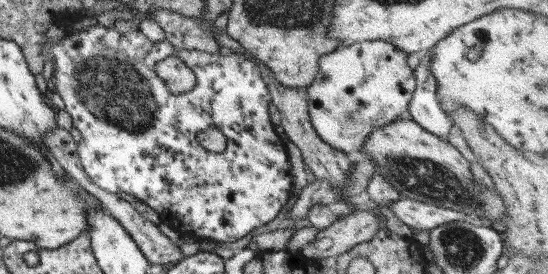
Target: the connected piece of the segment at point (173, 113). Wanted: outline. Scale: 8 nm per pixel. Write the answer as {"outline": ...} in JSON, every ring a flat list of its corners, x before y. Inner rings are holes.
{"outline":[[100,24,89,26,84,31,70,31,68,29,66,36,60,38,54,44,43,43,42,55,44,61,52,61,54,71,52,81,56,87,56,92,60,95,65,103,65,110,72,116,73,127,76,127,82,135,81,141,78,143,78,156,83,165,84,171,91,177,91,180,110,193,130,193,152,207,158,212,162,222,167,223,180,234,188,236,196,236,199,239,212,239,213,241,234,243,246,235,250,235,254,228,266,225,270,221,274,221,278,217,278,213,282,211,282,207,286,205,290,194,293,190,292,169,289,161,289,155,285,143,282,142,280,136,276,133,275,126,270,122,270,114,268,114,268,105,272,102,270,90,266,87,262,79,261,71,257,65,244,57,242,54,221,55,219,53,212,54,206,51,178,50,174,49,167,40,162,42,152,42,148,40,144,34,138,32,130,32,130,34,122,34,116,31,116,28,106,28],[178,55,179,58,194,72,196,78,196,89,180,93,175,96,168,91,166,84,155,72,154,66,159,61,170,56],[211,127,217,127,224,132,226,137,226,149,224,153,212,153,206,151,202,145,198,145,196,133,204,131]]}

